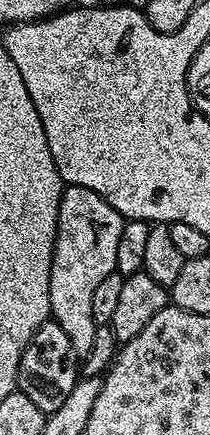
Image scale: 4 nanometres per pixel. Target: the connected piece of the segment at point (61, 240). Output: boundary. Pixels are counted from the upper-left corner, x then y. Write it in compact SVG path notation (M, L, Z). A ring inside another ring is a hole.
M76 185L64 188L51 260L49 303L51 317L63 328L65 335L69 335L73 351L77 351L81 359L92 349L97 328L93 319L93 291L97 291L105 275L116 272L117 242L121 240L124 224L125 218L112 205L105 203L97 191Z

